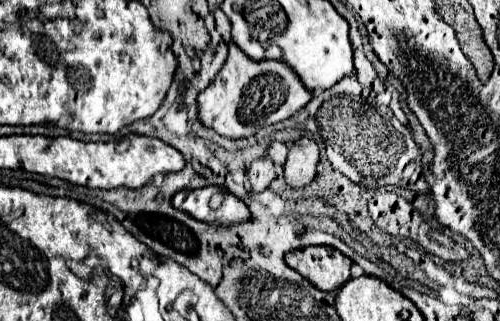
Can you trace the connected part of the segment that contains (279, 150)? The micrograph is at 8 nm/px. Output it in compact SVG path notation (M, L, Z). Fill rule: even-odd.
M273 142L273 144L269 146L269 152L267 152L267 156L269 156L279 168L285 164L287 154L289 154L289 148L287 148L287 144L283 144L283 142Z

